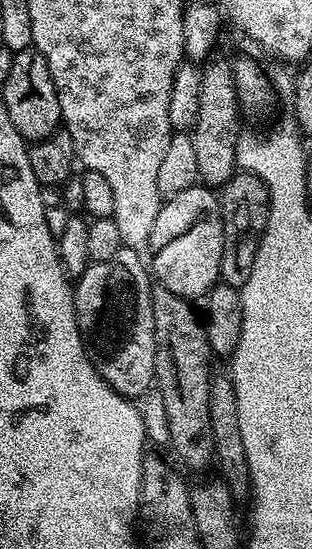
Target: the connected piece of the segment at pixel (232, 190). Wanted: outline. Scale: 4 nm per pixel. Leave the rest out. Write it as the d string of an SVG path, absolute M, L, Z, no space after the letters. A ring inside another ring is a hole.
M239 170L220 188L222 204L222 224L224 225L224 245L218 270L221 282L229 287L241 288L252 277L252 269L256 265L256 249L262 240L262 234L270 212L268 189L260 177Z

